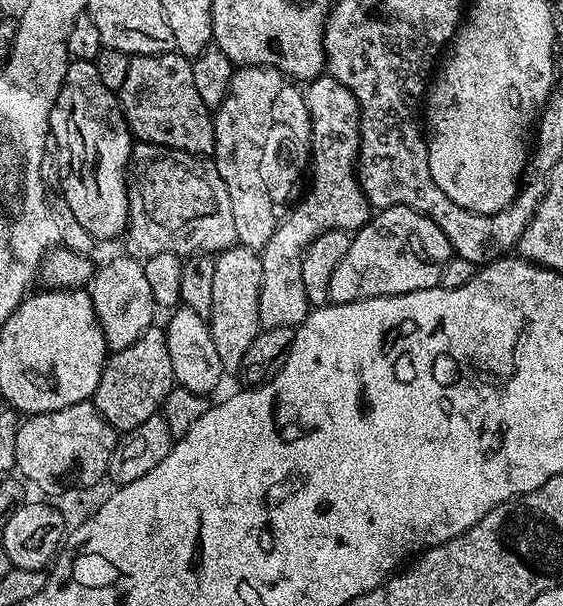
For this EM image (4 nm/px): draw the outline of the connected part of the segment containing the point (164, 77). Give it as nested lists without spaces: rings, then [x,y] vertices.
[[[173,51],[157,57],[133,56],[126,83],[118,90],[118,100],[136,141],[149,141],[164,151],[177,149],[197,155],[215,150],[213,114],[194,87],[191,60],[182,54]]]

